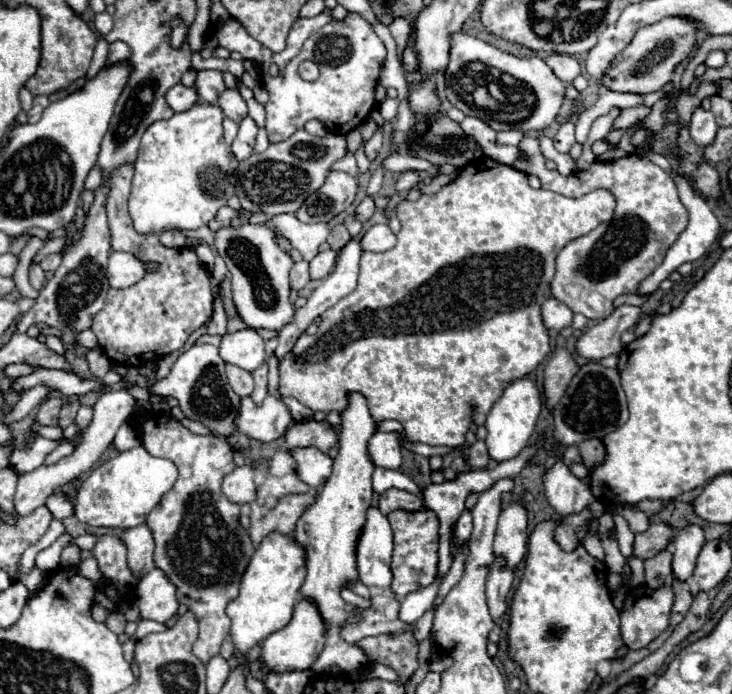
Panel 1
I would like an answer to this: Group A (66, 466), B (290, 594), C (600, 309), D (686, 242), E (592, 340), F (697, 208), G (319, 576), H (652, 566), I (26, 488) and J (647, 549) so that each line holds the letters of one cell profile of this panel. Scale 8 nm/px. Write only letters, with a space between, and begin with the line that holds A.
A I
B
C
D F
E
G
H
J

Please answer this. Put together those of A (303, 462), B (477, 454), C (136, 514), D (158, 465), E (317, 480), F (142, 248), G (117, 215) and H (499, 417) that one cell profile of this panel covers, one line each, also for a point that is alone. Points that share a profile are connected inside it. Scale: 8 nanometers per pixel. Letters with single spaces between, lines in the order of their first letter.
A E
B
C D
F G
H

